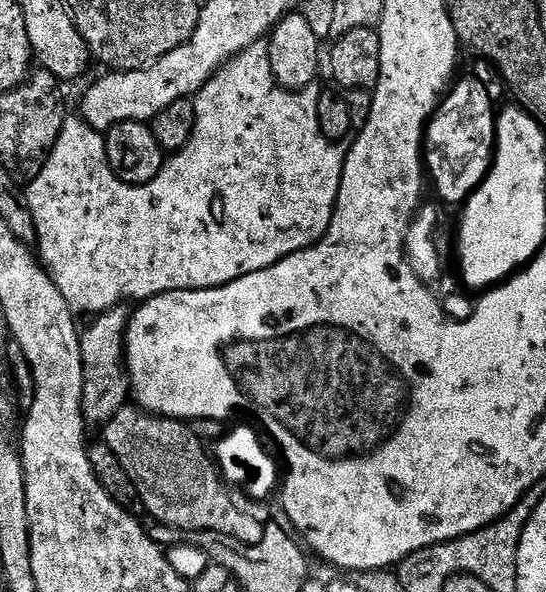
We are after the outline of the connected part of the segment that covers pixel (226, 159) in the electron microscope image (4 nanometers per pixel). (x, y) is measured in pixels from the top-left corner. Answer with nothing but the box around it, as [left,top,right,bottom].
[27,40,346,314]

